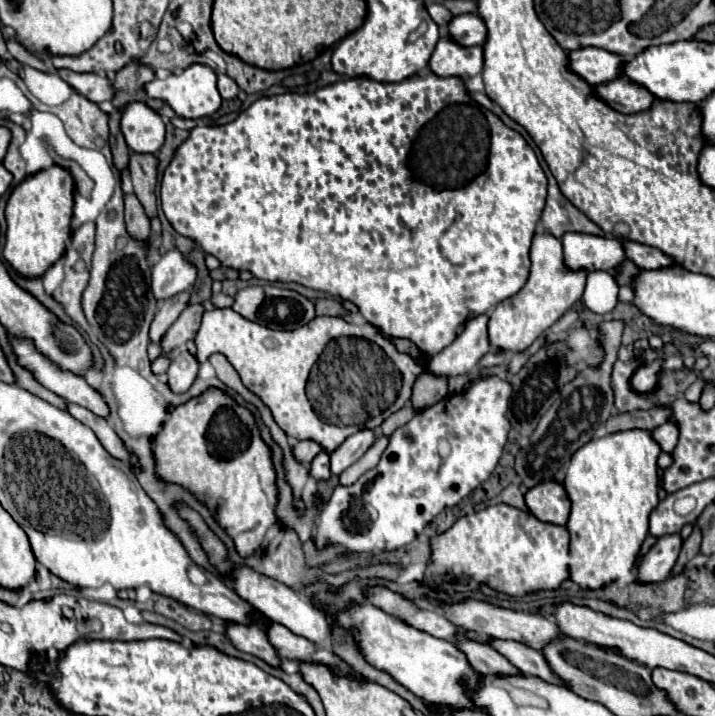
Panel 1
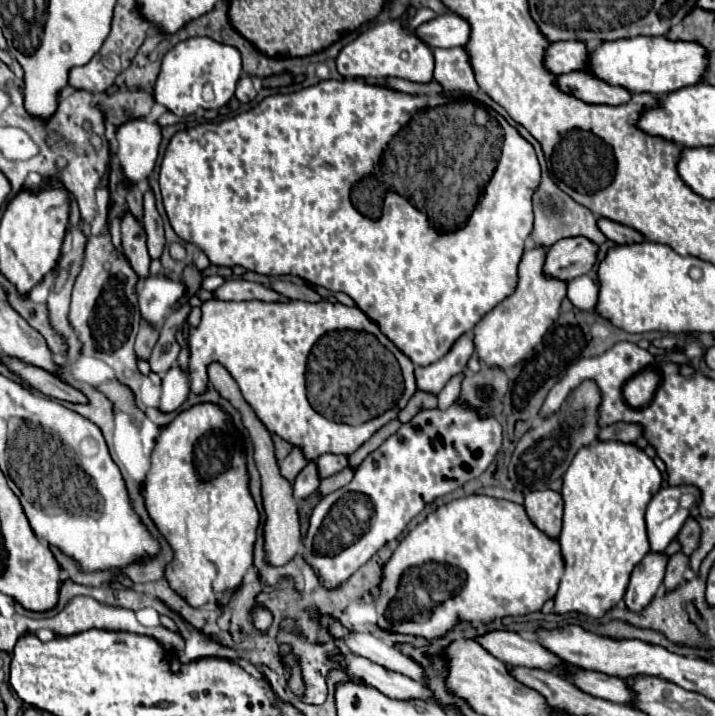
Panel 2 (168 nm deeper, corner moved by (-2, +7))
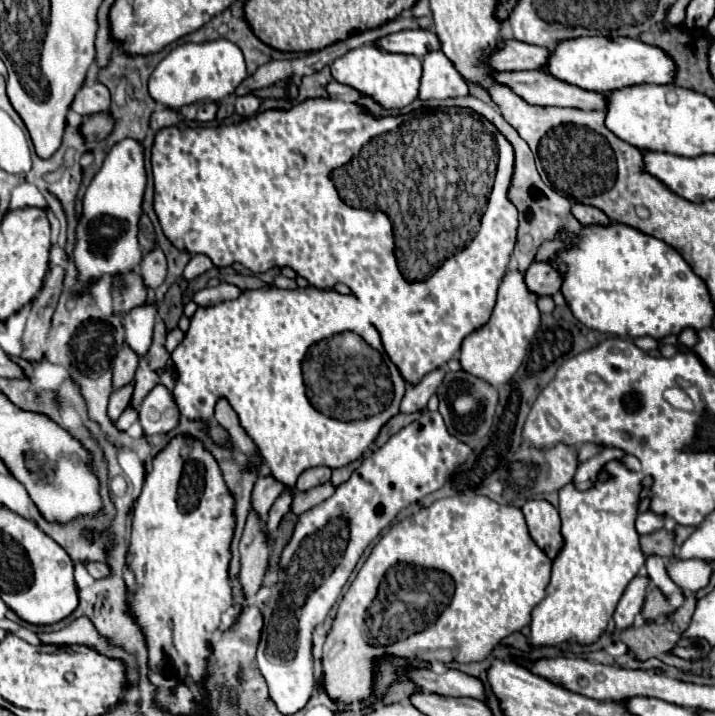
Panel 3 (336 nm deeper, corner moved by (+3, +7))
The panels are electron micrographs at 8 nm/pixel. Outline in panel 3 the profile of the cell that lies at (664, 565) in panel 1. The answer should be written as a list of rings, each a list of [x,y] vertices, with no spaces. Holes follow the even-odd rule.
[[[635,577],[629,587],[625,589],[619,605],[617,605],[617,611],[613,615],[615,619],[615,629],[617,631],[623,631],[623,629],[629,629],[633,625],[633,619],[635,615],[641,611],[643,607],[643,599],[645,599],[645,589],[649,585],[649,579],[647,577]]]

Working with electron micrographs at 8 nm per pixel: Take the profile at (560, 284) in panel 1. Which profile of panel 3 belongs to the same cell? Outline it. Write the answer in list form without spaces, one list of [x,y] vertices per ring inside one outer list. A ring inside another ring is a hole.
[[[511,271],[503,277],[497,293],[497,303],[491,313],[491,319],[485,327],[477,329],[477,333],[471,333],[463,345],[461,345],[461,355],[459,363],[461,369],[467,371],[469,375],[475,375],[483,381],[487,381],[493,387],[505,385],[519,365],[523,363],[523,357],[527,353],[527,345],[531,337],[537,331],[539,321],[539,309],[537,309],[537,297],[525,289],[525,281],[521,281],[519,271]]]

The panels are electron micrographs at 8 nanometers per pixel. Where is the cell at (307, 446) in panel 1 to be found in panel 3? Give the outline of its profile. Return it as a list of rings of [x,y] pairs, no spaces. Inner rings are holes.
[[[261,475],[257,481],[255,481],[255,487],[253,487],[253,493],[251,493],[251,507],[253,511],[265,519],[267,517],[267,511],[271,509],[271,505],[275,503],[275,499],[283,493],[281,485],[277,485],[277,481],[273,481],[273,477],[269,475]]]

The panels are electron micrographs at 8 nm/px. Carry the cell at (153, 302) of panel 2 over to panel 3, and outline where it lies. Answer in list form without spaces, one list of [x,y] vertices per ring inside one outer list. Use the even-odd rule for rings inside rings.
[[[143,305],[143,307],[135,307],[123,317],[125,345],[131,347],[137,357],[143,357],[151,347],[155,311],[157,311],[155,305]]]

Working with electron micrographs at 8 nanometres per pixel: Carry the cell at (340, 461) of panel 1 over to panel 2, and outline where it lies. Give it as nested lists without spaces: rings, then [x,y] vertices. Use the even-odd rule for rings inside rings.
[[[326,453],[326,455],[318,457],[316,463],[318,463],[318,473],[320,473],[320,477],[330,477],[330,475],[342,471],[342,469],[348,465],[348,457],[346,457],[346,455]]]

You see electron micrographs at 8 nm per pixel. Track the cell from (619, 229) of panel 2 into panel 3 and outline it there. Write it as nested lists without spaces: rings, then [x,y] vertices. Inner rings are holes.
[[[573,203],[571,205],[571,213],[573,217],[583,223],[583,225],[595,225],[595,223],[601,223],[601,225],[607,225],[609,219],[603,211],[599,211],[597,207],[591,207],[591,205],[583,205],[583,203]]]

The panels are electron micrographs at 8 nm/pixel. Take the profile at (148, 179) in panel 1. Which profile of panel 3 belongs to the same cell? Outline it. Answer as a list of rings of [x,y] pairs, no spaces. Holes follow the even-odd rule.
[[[153,249],[151,253],[145,253],[141,265],[139,265],[139,275],[145,283],[145,287],[157,289],[167,275],[167,261],[161,249]]]

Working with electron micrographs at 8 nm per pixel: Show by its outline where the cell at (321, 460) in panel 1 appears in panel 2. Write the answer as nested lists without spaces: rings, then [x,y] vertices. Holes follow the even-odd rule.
[[[310,461],[294,479],[294,497],[296,499],[304,499],[310,493],[314,493],[320,485],[320,475],[318,475],[318,467],[316,461]]]

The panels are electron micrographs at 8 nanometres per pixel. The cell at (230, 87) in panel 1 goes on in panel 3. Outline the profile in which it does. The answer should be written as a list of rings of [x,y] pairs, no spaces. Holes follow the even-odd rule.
[[[245,95],[245,97],[237,97],[235,99],[235,111],[241,117],[253,117],[259,111],[259,99],[255,95]]]

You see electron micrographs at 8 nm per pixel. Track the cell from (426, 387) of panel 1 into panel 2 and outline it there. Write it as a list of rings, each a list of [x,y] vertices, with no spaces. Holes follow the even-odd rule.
[[[416,391],[414,397],[408,401],[408,405],[402,409],[402,413],[398,413],[398,419],[402,423],[410,421],[410,417],[414,417],[414,413],[422,411],[422,409],[434,409],[438,405],[438,397],[434,393],[426,393],[426,391]]]

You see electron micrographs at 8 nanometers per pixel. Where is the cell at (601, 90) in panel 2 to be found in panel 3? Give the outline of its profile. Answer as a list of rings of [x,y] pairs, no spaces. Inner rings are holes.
[[[529,69],[529,71],[491,71],[489,73],[495,83],[509,87],[515,95],[519,95],[529,105],[541,105],[541,107],[575,107],[583,111],[593,109],[605,109],[605,95],[601,93],[585,93],[585,89],[577,89],[575,85],[565,85],[563,81],[557,81],[555,77],[549,77],[543,69]]]

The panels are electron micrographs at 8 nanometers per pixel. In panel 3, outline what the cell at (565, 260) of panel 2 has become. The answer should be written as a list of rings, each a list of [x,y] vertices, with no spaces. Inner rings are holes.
[[[547,261],[531,263],[531,267],[525,271],[525,285],[537,297],[551,297],[561,289],[561,275]]]

